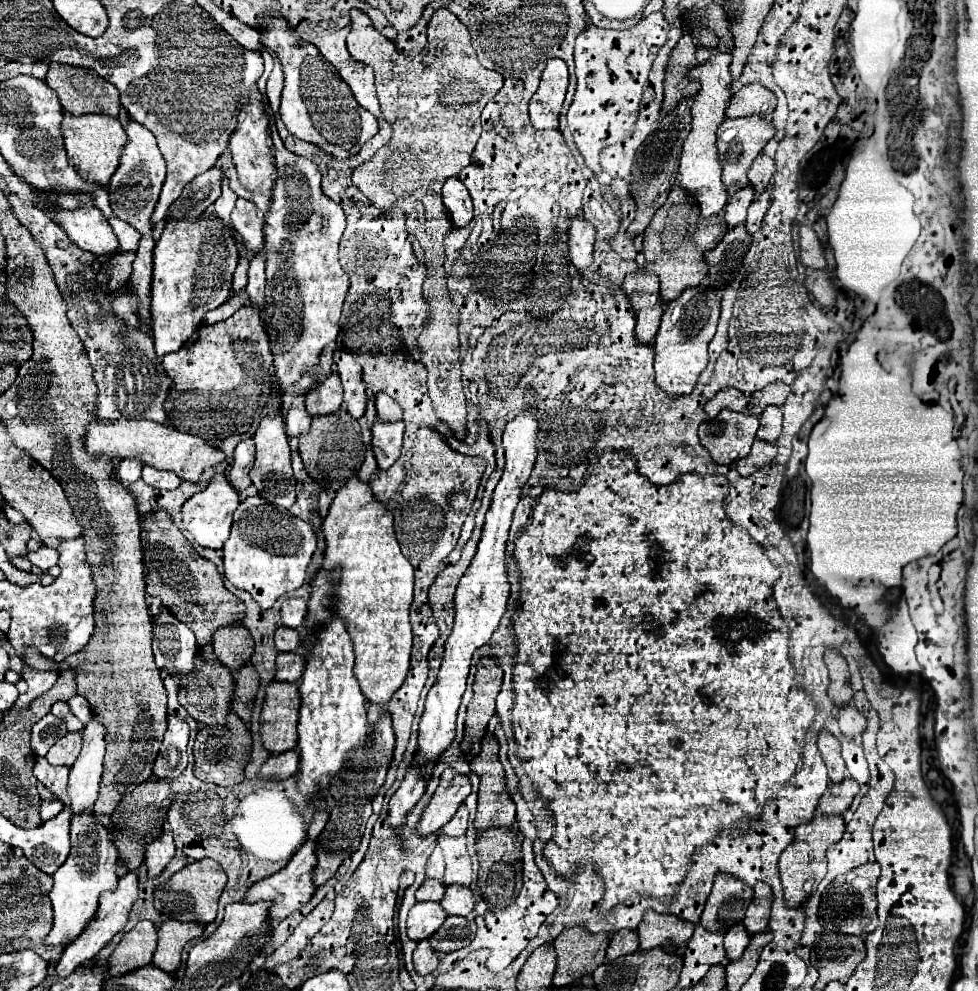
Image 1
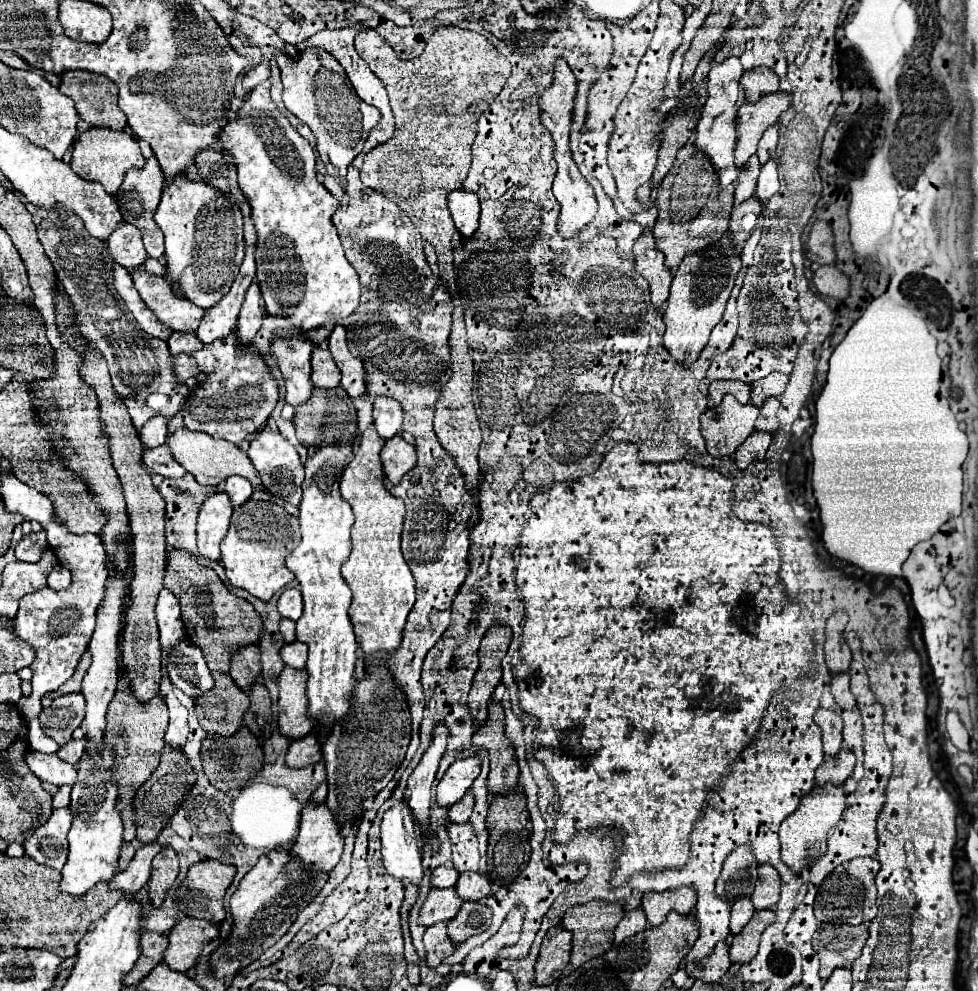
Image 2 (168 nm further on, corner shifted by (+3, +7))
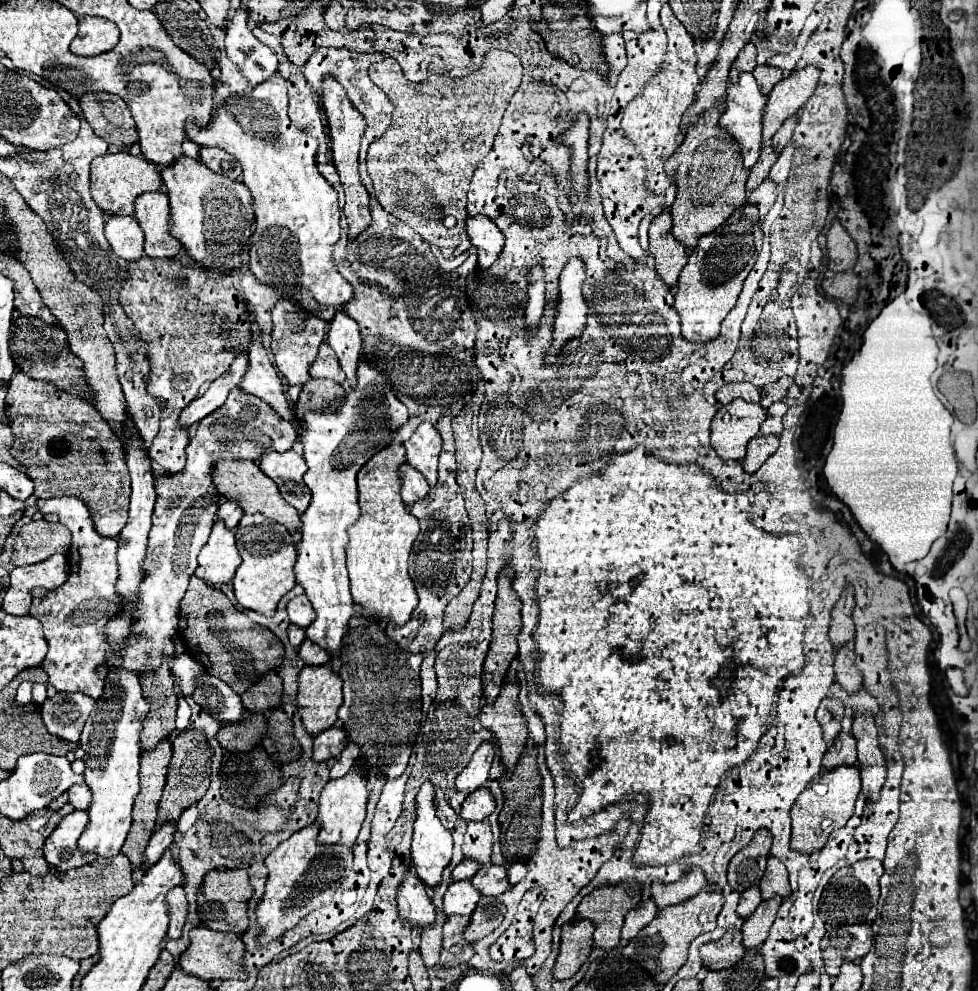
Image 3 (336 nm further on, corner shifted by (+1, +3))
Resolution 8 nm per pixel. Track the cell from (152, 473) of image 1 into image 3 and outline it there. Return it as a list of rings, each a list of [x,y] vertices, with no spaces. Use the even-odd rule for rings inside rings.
[[[142,257],[138,261],[134,261],[128,269],[128,279],[122,287],[122,307],[124,311],[130,315],[130,319],[136,325],[136,331],[144,337],[144,341],[148,343],[148,355],[152,359],[152,371],[148,377],[148,391],[156,397],[160,397],[162,403],[162,423],[160,423],[160,431],[154,437],[148,455],[152,461],[156,461],[158,465],[162,465],[170,475],[184,471],[186,465],[186,455],[184,449],[190,443],[188,439],[188,431],[186,429],[178,429],[178,415],[180,411],[198,395],[198,389],[202,383],[206,381],[214,381],[218,379],[234,361],[234,355],[224,349],[222,341],[218,339],[220,333],[220,323],[232,321],[232,335],[240,341],[240,347],[246,349],[250,343],[250,335],[252,335],[252,323],[248,321],[248,309],[244,303],[244,297],[240,295],[240,289],[234,287],[232,279],[208,279],[208,275],[204,275],[204,271],[196,271],[196,267],[192,267],[192,263],[182,263],[182,261],[170,261],[170,259],[152,259],[152,257]],[[176,277],[184,277],[186,279],[186,287],[182,289],[180,285],[174,283]]]

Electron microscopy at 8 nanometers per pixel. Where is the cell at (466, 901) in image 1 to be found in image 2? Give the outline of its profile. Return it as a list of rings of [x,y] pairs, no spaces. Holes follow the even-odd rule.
[[[462,873],[456,883],[456,891],[464,901],[480,901],[490,895],[490,889],[492,883],[484,873]]]

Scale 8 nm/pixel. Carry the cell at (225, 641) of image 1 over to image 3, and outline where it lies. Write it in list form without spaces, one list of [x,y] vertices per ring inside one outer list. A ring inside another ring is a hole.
[[[268,671],[266,675],[262,675],[262,679],[258,679],[242,693],[242,703],[248,711],[264,713],[272,707],[280,707],[280,695],[282,695],[280,677],[274,671]]]

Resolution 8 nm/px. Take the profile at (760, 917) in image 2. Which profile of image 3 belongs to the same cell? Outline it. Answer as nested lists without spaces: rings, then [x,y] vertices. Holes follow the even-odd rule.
[[[780,897],[762,901],[760,907],[754,911],[754,915],[744,921],[742,925],[742,947],[744,949],[758,949],[766,941],[780,903],[782,903]]]

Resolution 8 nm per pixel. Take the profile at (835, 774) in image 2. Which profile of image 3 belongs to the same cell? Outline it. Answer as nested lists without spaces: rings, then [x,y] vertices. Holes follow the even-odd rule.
[[[842,731],[836,741],[828,747],[824,761],[822,761],[822,771],[830,771],[840,765],[854,765],[856,763],[856,739]]]

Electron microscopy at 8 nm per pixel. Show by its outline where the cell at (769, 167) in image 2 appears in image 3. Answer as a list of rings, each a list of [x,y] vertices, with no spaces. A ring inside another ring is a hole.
[[[794,143],[786,145],[786,147],[782,149],[782,153],[778,155],[778,161],[776,161],[776,163],[772,165],[772,169],[770,169],[768,179],[770,179],[776,187],[784,185],[786,179],[788,179],[788,171],[790,171],[790,163],[792,163],[792,153],[794,153],[794,149],[796,149]]]

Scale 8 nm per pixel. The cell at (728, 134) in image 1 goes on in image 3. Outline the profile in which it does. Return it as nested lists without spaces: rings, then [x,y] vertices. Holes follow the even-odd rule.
[[[810,65],[800,71],[792,71],[790,77],[782,79],[772,89],[762,115],[762,145],[766,145],[778,127],[808,101],[816,89],[816,79],[818,69]]]

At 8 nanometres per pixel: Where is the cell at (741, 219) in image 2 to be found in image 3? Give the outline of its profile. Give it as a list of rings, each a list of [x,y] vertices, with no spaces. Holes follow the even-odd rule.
[[[764,179],[764,183],[756,191],[748,193],[748,203],[758,207],[760,219],[770,211],[774,201],[776,201],[776,187],[772,187],[772,183],[768,183],[768,179]]]

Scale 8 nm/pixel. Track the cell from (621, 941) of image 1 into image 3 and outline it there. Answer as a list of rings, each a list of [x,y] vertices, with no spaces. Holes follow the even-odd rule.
[[[648,899],[648,901],[640,903],[638,907],[634,907],[632,911],[628,911],[628,915],[624,919],[624,925],[622,925],[622,939],[624,941],[636,937],[636,933],[640,929],[644,929],[654,919],[654,915],[658,915],[658,909],[654,913],[654,907],[656,905],[652,903],[652,899]]]

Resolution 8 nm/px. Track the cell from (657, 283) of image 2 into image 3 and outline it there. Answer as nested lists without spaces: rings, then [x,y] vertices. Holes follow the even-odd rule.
[[[662,211],[648,229],[648,243],[650,243],[650,255],[656,261],[656,273],[658,277],[672,289],[678,281],[678,275],[688,259],[684,247],[680,247],[672,235],[670,235],[672,217],[670,211]]]

